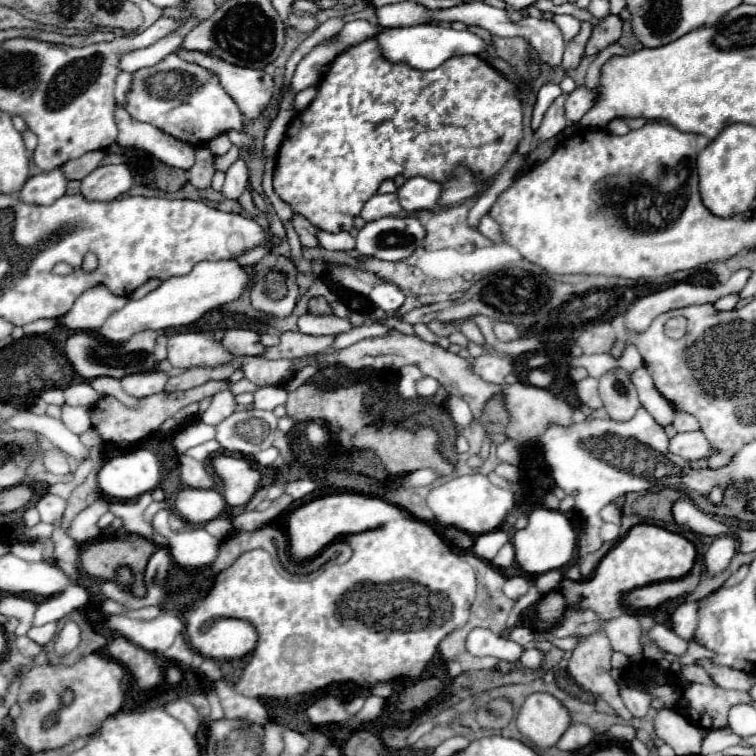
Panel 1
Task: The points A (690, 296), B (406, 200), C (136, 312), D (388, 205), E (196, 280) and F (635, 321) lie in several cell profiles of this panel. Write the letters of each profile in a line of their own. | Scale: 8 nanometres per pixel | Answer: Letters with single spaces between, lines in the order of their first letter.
A F
B
C E
D

